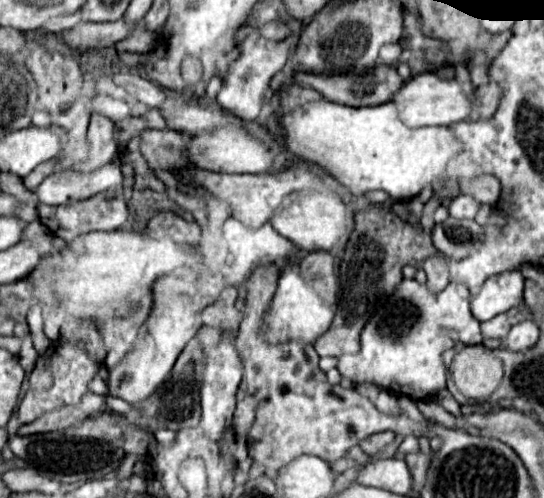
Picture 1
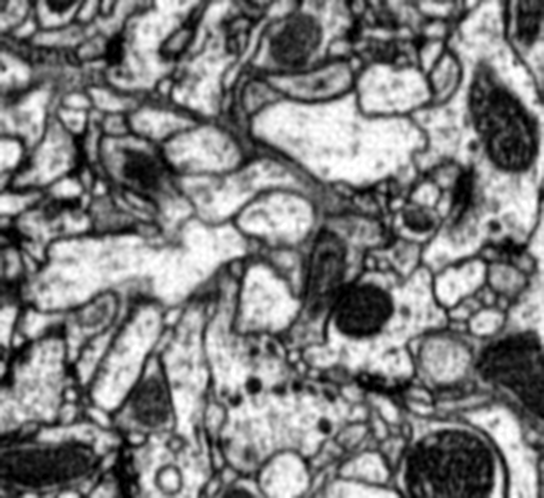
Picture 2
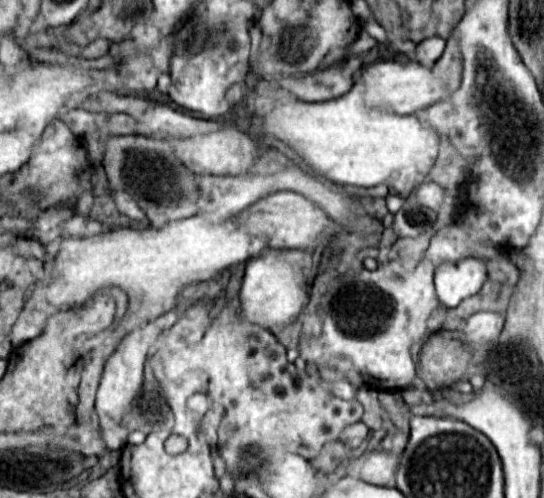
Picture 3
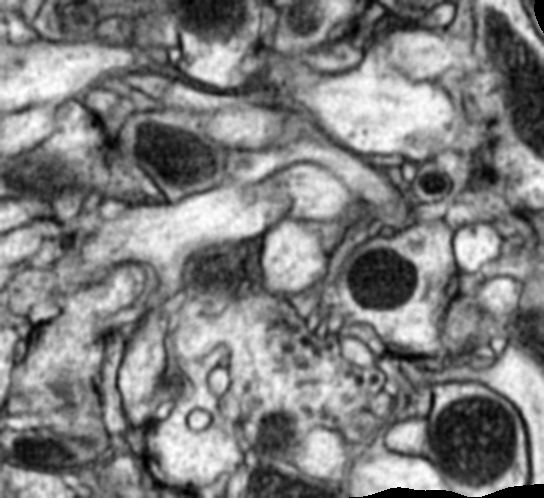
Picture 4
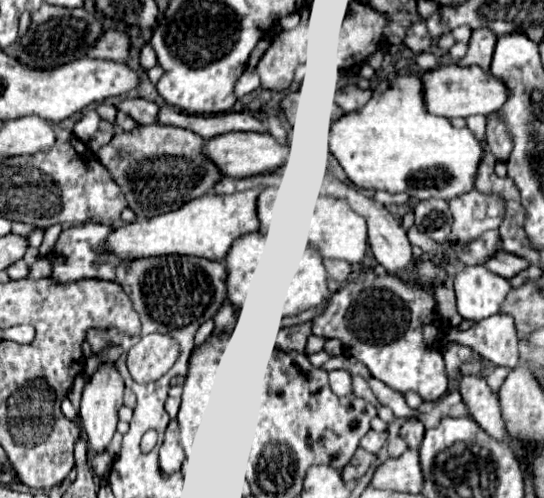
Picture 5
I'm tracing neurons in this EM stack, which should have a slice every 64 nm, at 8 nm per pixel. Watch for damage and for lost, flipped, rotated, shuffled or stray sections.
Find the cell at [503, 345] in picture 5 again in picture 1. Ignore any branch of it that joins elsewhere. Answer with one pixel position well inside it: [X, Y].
[521, 336]

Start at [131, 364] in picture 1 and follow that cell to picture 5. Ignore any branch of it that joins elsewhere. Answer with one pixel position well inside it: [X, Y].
[102, 399]

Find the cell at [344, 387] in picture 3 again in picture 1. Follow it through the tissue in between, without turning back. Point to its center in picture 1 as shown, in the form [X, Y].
[387, 404]

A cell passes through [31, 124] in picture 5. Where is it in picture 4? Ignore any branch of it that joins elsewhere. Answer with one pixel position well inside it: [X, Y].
[18, 133]

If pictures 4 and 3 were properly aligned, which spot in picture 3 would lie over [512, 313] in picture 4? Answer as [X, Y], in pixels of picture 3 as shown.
[492, 349]

